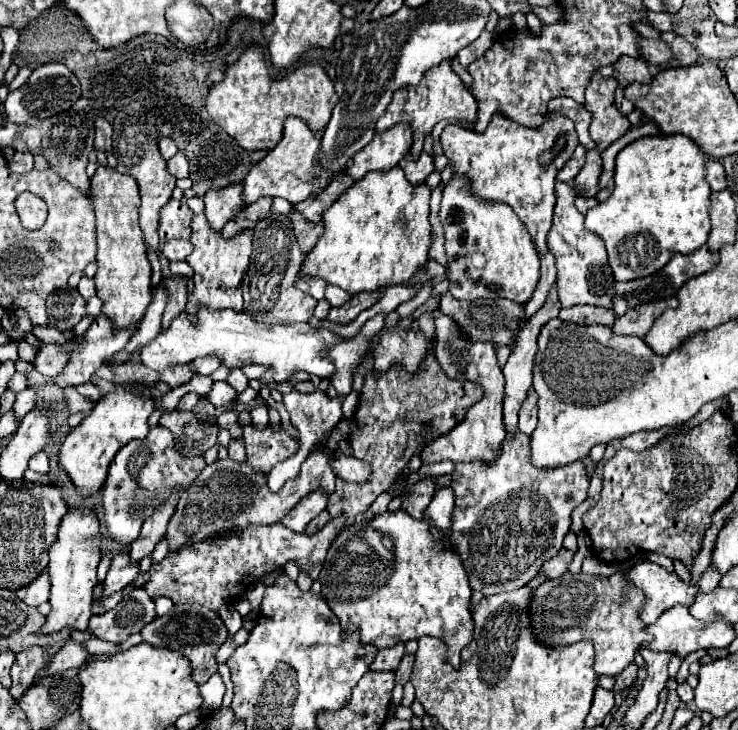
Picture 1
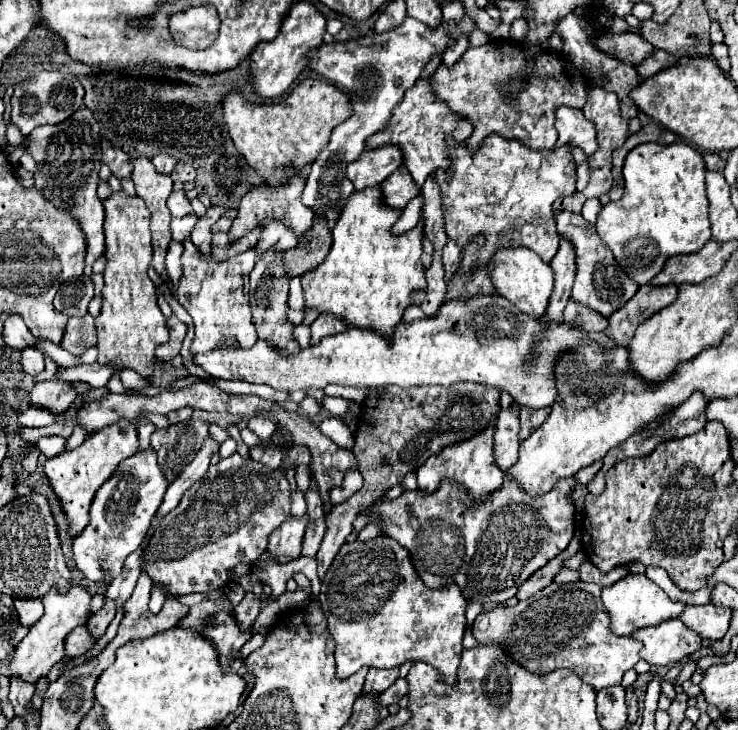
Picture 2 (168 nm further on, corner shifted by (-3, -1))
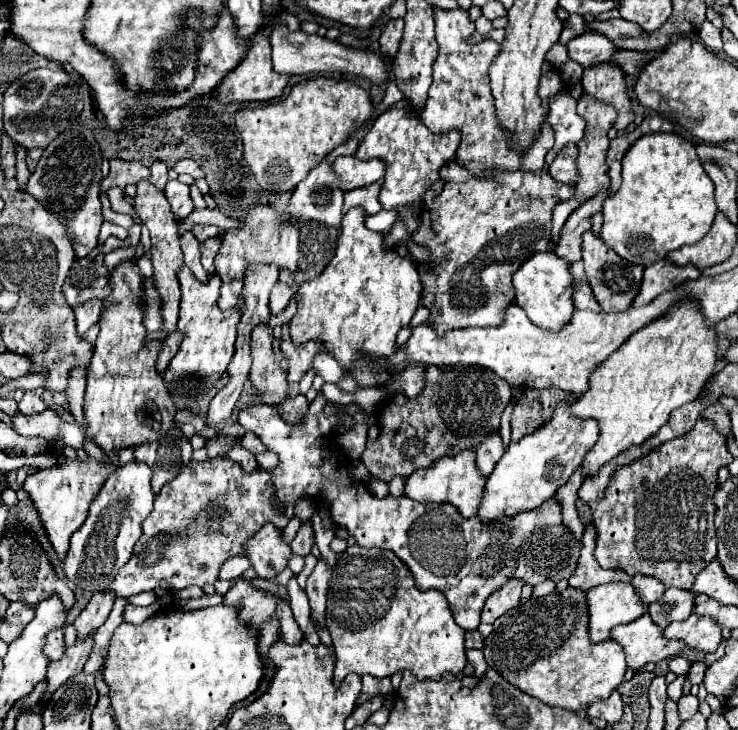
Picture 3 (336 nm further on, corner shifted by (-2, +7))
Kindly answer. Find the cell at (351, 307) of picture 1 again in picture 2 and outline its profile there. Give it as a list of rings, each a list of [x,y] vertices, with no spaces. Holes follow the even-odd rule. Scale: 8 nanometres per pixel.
[[[319,315],[313,323],[311,323],[311,343],[319,343],[319,339],[327,337],[327,335],[335,335],[335,333],[343,333],[347,331],[349,325],[347,321],[335,317],[335,315]]]

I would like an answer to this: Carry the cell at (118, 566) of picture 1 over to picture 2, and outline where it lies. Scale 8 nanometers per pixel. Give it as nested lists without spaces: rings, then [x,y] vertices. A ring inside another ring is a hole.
[[[107,599],[107,603],[103,605],[103,609],[99,609],[97,613],[93,613],[87,621],[87,627],[91,627],[91,631],[95,631],[95,635],[103,635],[105,629],[109,627],[109,623],[113,621],[115,617],[115,601]]]

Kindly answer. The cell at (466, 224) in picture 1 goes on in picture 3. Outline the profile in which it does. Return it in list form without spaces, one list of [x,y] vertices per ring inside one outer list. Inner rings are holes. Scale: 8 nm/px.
[[[554,251],[536,253],[532,255],[516,273],[514,273],[514,287],[516,287],[516,303],[526,311],[534,325],[560,331],[564,329],[574,315],[574,301],[572,301],[572,273],[566,259],[558,257]]]

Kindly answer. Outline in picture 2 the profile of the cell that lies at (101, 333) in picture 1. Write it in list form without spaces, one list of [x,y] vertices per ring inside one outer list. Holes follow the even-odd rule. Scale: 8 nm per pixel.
[[[49,379],[49,381],[35,383],[35,387],[29,393],[31,405],[45,407],[53,413],[65,411],[73,403],[75,397],[77,397],[77,391],[73,383],[61,381],[61,379]]]

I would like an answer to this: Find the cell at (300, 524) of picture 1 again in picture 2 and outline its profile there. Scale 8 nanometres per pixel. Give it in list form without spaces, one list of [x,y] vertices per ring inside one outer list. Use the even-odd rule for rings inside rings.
[[[307,513],[303,517],[289,515],[287,521],[283,521],[281,527],[277,527],[271,533],[267,551],[271,551],[273,555],[279,555],[283,563],[297,559],[301,555],[301,543],[303,543],[303,535],[307,529],[307,521],[309,521],[307,517],[309,517]]]

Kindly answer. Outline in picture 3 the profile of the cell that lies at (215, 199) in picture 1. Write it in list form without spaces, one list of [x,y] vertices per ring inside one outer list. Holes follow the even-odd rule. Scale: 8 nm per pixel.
[[[186,231],[182,237],[180,237],[180,245],[182,245],[182,253],[184,253],[184,263],[186,267],[194,273],[194,277],[200,281],[200,283],[208,283],[208,275],[206,271],[202,269],[202,263],[200,263],[200,243],[198,239]]]

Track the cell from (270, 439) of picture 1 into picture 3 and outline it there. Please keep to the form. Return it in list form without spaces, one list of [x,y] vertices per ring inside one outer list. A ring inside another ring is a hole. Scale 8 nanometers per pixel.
[[[246,433],[246,435],[242,437],[242,447],[248,449],[250,453],[254,453],[254,455],[266,451],[266,447],[262,447],[262,441],[260,441],[254,433]]]

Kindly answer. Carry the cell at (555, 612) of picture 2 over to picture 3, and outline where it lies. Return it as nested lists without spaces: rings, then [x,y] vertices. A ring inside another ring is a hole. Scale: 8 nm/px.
[[[568,587],[564,593],[550,593],[540,599],[528,599],[524,605],[518,605],[514,611],[508,611],[494,621],[494,631],[484,639],[484,657],[490,669],[500,673],[510,685],[518,687],[530,697],[536,697],[552,707],[582,711],[588,709],[590,703],[606,699],[622,683],[626,671],[622,647],[610,639],[596,645],[590,643],[586,623],[588,607],[586,593],[582,591],[570,591]]]

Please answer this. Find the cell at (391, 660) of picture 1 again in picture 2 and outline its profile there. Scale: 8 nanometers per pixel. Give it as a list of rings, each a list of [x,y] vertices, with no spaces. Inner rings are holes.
[[[371,667],[365,679],[365,693],[383,693],[387,687],[391,687],[395,683],[395,679],[399,677],[399,667],[393,669],[375,669]]]

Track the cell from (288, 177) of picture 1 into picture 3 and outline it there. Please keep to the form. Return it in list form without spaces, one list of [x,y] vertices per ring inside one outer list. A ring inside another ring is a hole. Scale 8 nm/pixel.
[[[256,205],[248,207],[246,215],[242,217],[244,227],[240,231],[230,231],[224,233],[222,237],[222,247],[220,253],[214,259],[214,275],[222,279],[222,289],[220,289],[220,299],[218,307],[222,311],[226,309],[240,309],[244,311],[244,279],[246,271],[252,263],[266,263],[266,265],[276,265],[278,269],[286,271],[298,271],[298,223],[278,223],[282,217],[282,211],[274,209],[272,205]]]

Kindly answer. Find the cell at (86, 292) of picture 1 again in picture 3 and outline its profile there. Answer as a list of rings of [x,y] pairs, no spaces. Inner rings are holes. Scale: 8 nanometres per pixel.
[[[104,221],[99,234],[99,243],[102,243],[110,236],[122,236],[122,240],[124,240],[128,237],[128,235],[129,234],[127,229]]]

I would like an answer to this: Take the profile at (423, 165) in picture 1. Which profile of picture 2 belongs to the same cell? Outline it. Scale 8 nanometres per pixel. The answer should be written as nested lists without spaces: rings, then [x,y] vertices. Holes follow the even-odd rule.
[[[401,165],[393,175],[389,175],[381,183],[383,201],[395,209],[403,209],[411,199],[415,199],[421,193],[421,187],[411,179],[409,171]]]

